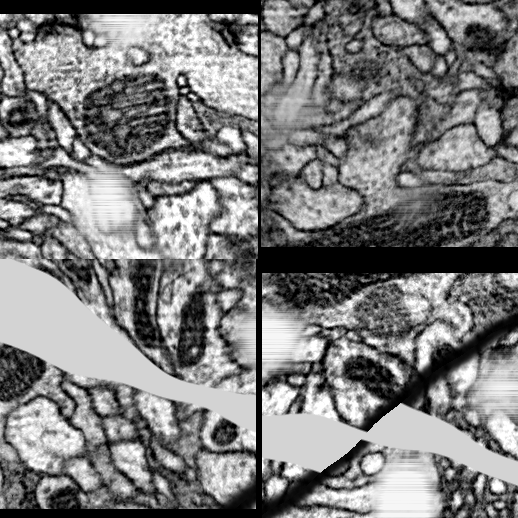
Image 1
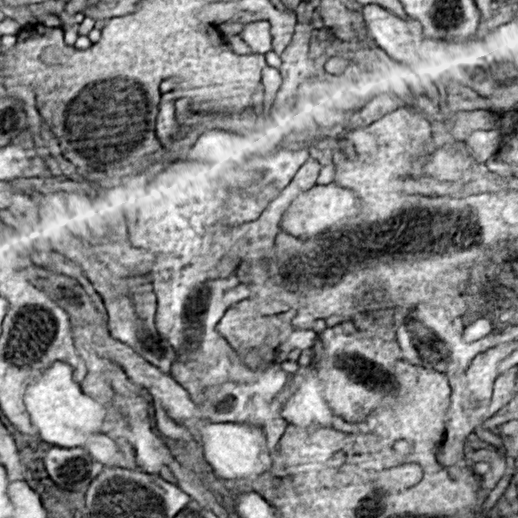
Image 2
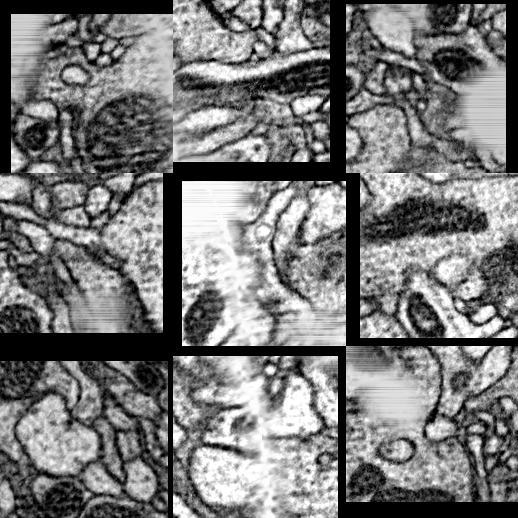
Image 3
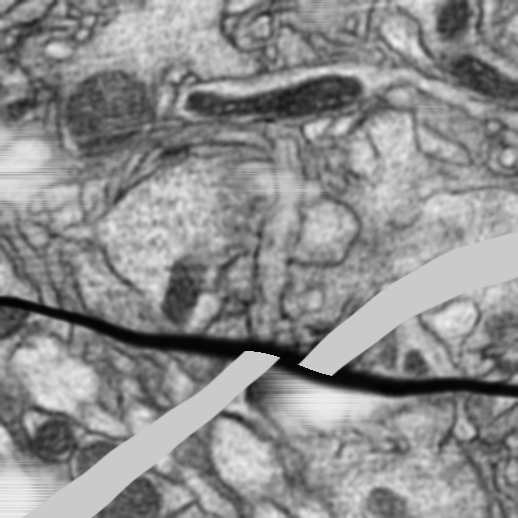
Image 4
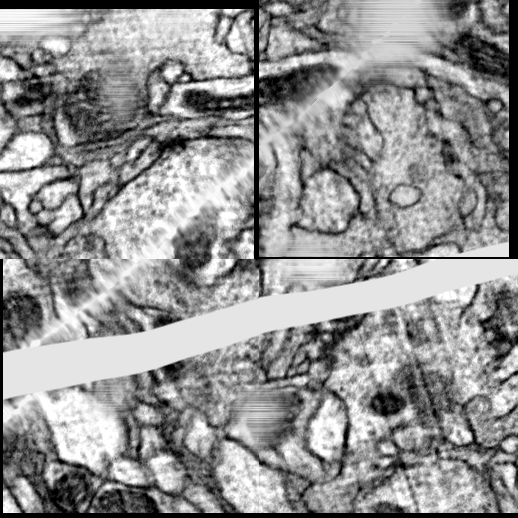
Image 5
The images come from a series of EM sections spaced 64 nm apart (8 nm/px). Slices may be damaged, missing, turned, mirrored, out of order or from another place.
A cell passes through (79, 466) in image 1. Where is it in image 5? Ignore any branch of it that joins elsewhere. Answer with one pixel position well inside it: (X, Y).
(133, 473)

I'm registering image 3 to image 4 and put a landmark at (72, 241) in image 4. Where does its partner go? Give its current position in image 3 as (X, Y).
(78, 244)

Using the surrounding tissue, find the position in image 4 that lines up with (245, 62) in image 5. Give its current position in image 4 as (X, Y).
(251, 62)

